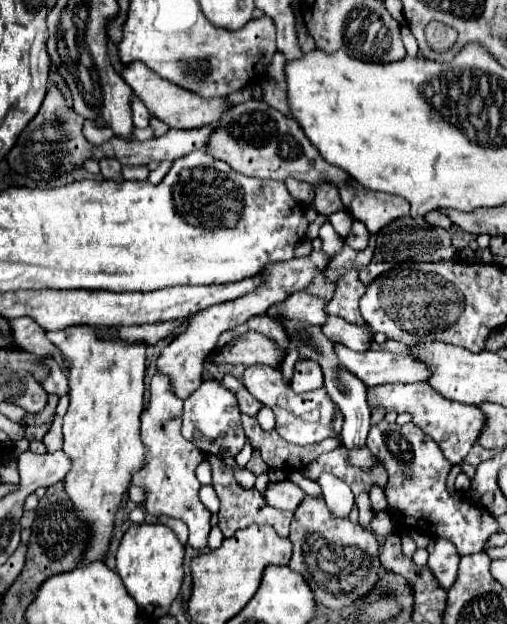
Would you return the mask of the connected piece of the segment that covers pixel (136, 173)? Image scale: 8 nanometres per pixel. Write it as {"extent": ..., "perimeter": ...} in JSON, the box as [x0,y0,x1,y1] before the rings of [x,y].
{"extent":[123,166,149,180],"perimeter":[[[133,166],[133,168],[123,168],[123,178],[125,180],[147,180],[147,174],[149,174],[149,168],[147,166]]]}

